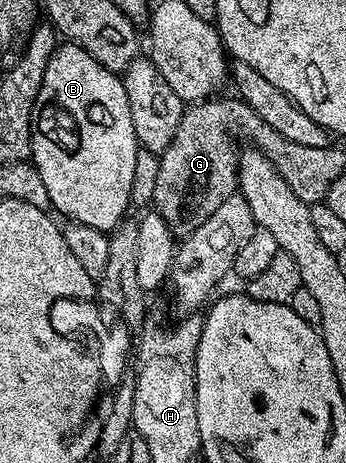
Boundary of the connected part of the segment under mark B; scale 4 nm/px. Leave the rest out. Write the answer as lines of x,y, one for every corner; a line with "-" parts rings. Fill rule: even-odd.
65,42
53,49
53,55
47,62
47,70
43,74
43,82
37,91
37,97
33,103
33,119
31,121
33,138
31,141
31,163
43,178
43,186
47,186
47,194
52,211
62,212
69,216
70,221
95,226
95,230
103,233
113,231
114,225
122,219
131,206
131,178
135,178
135,154
138,150
137,135
131,122
131,106
127,102
127,90
125,81
116,72
106,68
100,60
97,60
86,48
82,48
77,42

